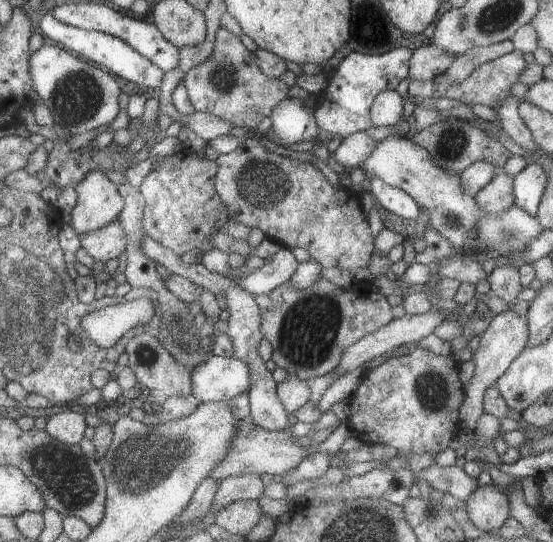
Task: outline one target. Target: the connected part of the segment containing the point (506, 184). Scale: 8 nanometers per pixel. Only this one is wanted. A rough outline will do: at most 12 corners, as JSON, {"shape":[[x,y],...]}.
{"shape":[[501,171],[473,198],[485,214],[515,203],[513,176]]}

